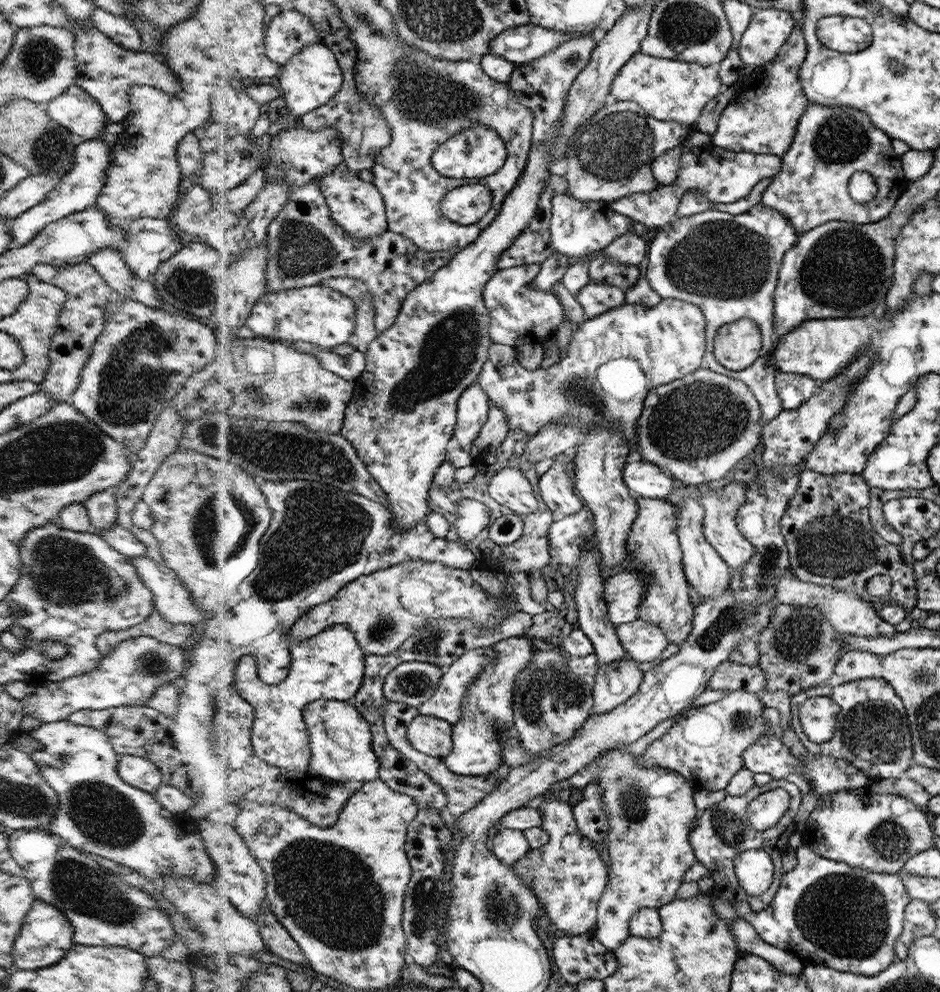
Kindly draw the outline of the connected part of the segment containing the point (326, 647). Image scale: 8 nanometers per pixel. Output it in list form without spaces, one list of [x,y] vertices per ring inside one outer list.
[[[334,624],[310,640],[290,639],[292,670],[290,676],[278,685],[258,679],[255,658],[244,657],[237,670],[238,693],[256,707],[254,722],[254,749],[271,765],[293,772],[306,772],[313,761],[313,744],[304,712],[314,701],[342,699],[350,701],[362,690],[366,680],[367,654],[348,624]]]

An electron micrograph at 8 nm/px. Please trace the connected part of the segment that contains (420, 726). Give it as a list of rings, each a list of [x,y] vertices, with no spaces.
[[[421,714],[411,723],[408,735],[418,750],[436,758],[446,758],[454,750],[454,728],[455,725],[446,719]]]

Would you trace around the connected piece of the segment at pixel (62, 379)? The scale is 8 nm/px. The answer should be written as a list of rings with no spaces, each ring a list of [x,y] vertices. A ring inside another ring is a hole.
[[[88,262],[66,264],[66,266],[36,264],[31,272],[40,280],[59,286],[66,294],[66,303],[58,318],[57,332],[49,350],[51,364],[44,379],[38,384],[40,392],[46,392],[56,403],[64,403],[69,401],[72,392],[78,388],[86,360],[105,328],[106,306],[115,295],[96,268]]]

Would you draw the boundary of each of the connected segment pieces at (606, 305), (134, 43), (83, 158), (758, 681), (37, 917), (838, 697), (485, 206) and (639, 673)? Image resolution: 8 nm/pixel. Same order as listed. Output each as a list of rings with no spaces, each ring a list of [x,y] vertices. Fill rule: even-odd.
[[[588,282],[577,293],[575,300],[588,319],[594,319],[622,307],[626,302],[625,294],[617,286],[610,286],[604,282]]]
[[[96,7],[92,11],[92,26],[106,34],[114,42],[127,49],[138,51],[143,41],[140,30],[128,16],[118,16]]]
[[[110,123],[104,132],[90,142],[78,141],[75,152],[75,162],[72,168],[59,180],[46,197],[36,206],[19,214],[16,218],[6,221],[8,234],[12,240],[24,246],[28,244],[46,225],[50,222],[60,220],[64,216],[80,212],[88,207],[97,204],[96,199],[102,185],[106,183],[106,169],[111,161],[111,149],[119,147],[118,137],[124,130],[124,125],[120,123]]]
[[[728,660],[714,669],[707,688],[728,692],[745,690],[760,695],[764,692],[764,685],[766,685],[766,674],[762,668]]]
[[[40,899],[34,901],[22,928],[13,941],[13,966],[22,970],[36,970],[58,962],[74,945],[74,928],[61,911]]]
[[[865,678],[832,687],[814,687],[791,697],[792,728],[809,754],[824,754],[850,762],[871,781],[900,779],[915,764],[912,736],[908,728],[906,709],[892,685],[882,678]],[[813,696],[826,696],[840,705],[840,714],[834,736],[822,744],[806,738],[799,717],[800,705]]]
[[[480,181],[454,189],[442,203],[448,218],[463,225],[476,224],[492,208],[492,193]]]
[[[622,657],[618,661],[609,663],[599,663],[596,679],[592,684],[593,708],[590,710],[590,715],[610,712],[610,710],[624,704],[630,697],[639,692],[642,678],[644,678],[644,671],[638,667],[638,664],[639,662],[636,659],[629,657]]]

